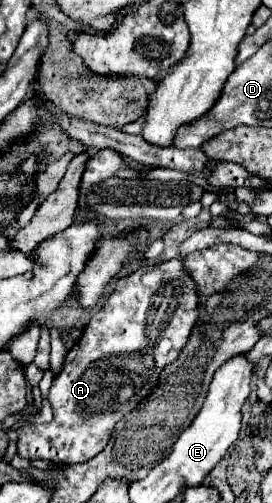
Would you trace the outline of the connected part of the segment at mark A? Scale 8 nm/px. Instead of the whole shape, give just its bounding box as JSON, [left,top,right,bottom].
[18,254,200,464]

